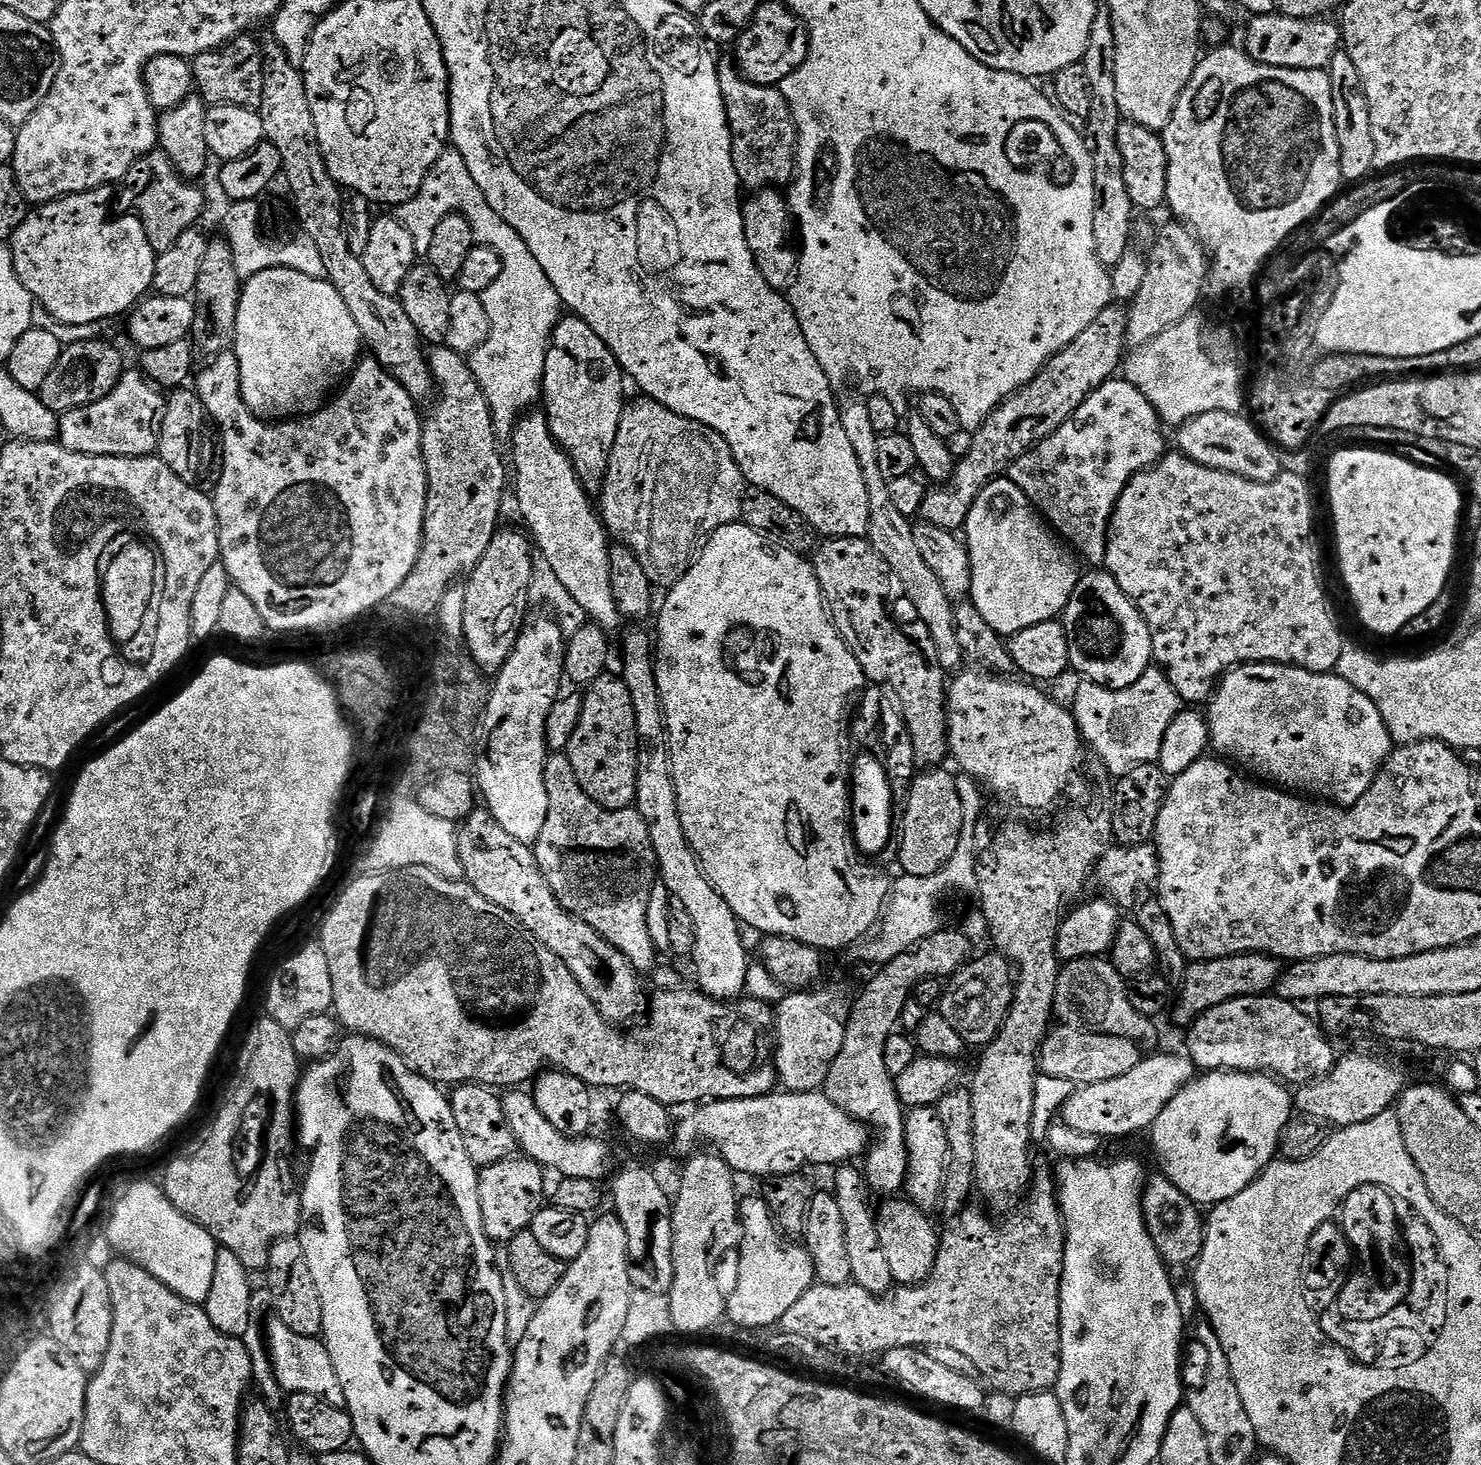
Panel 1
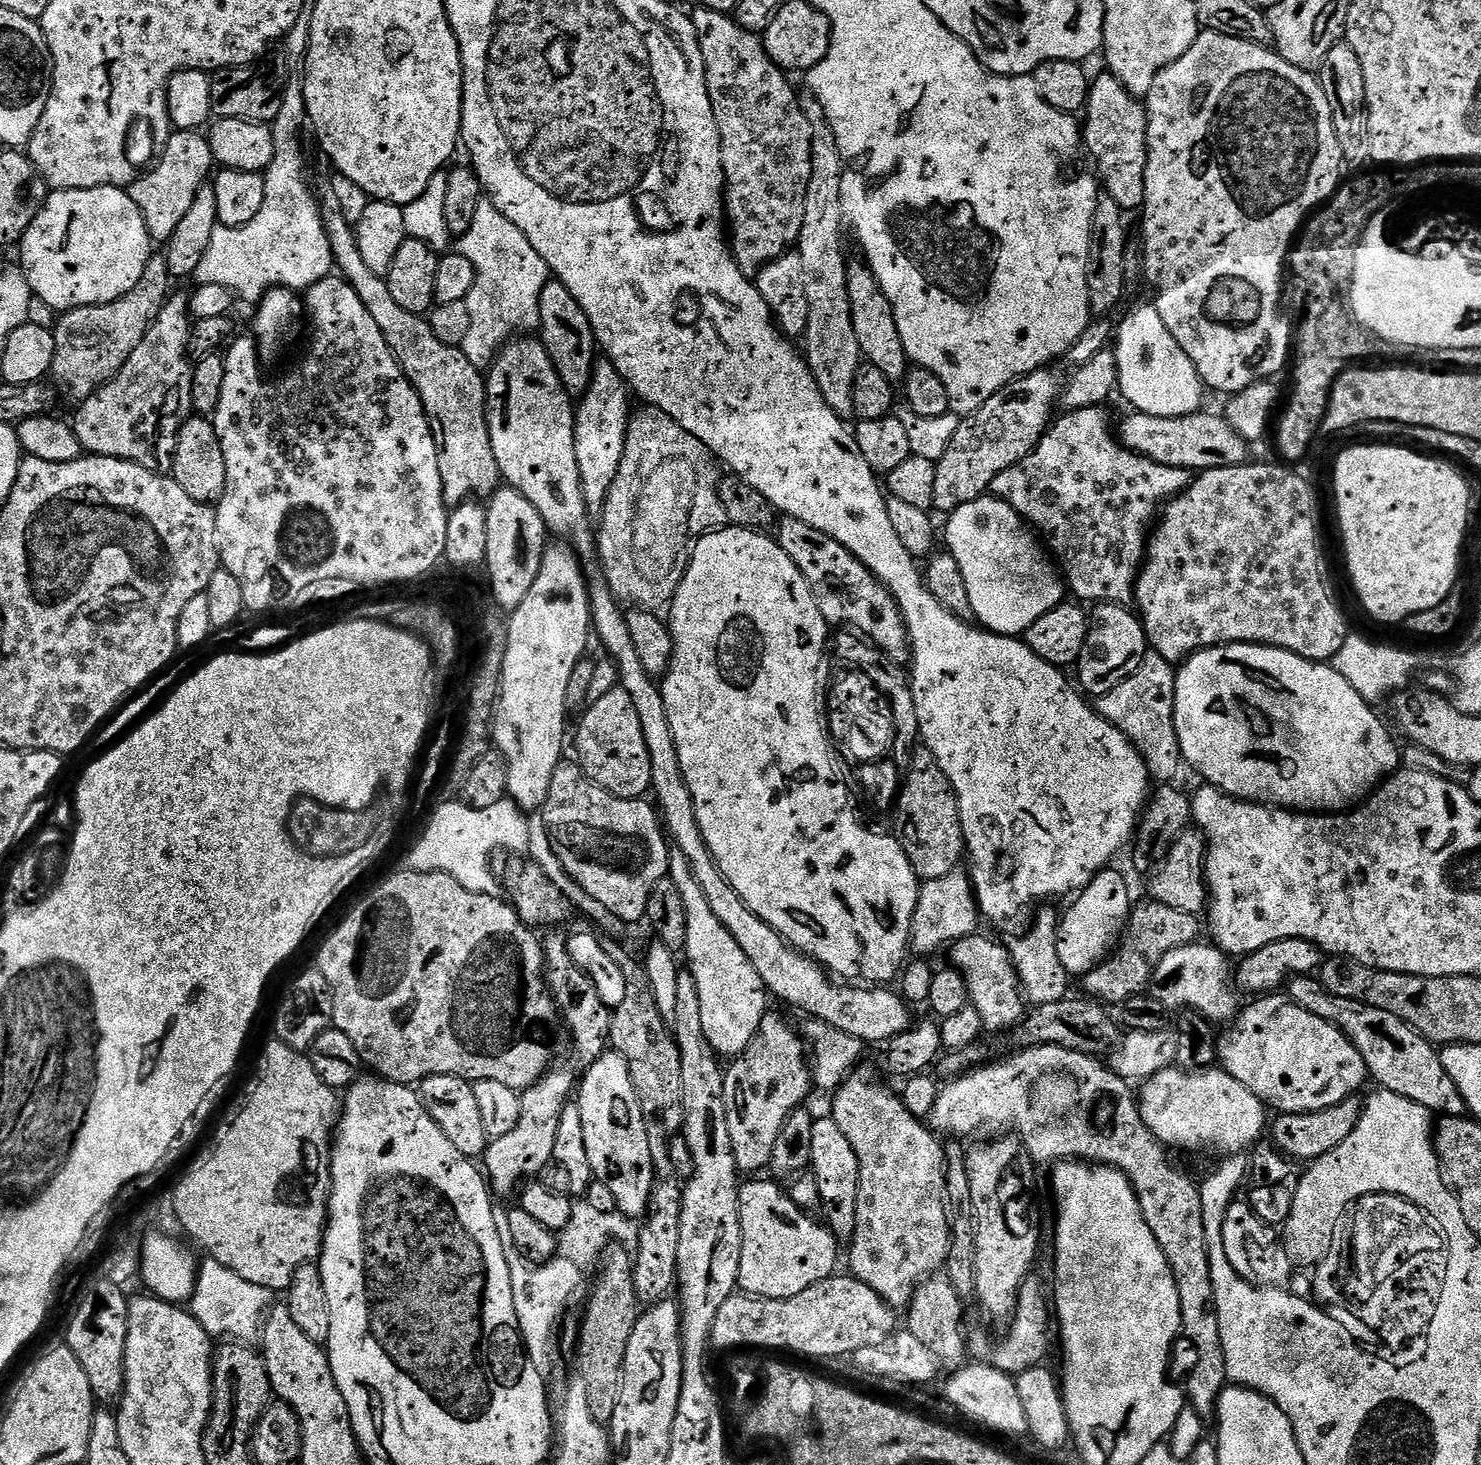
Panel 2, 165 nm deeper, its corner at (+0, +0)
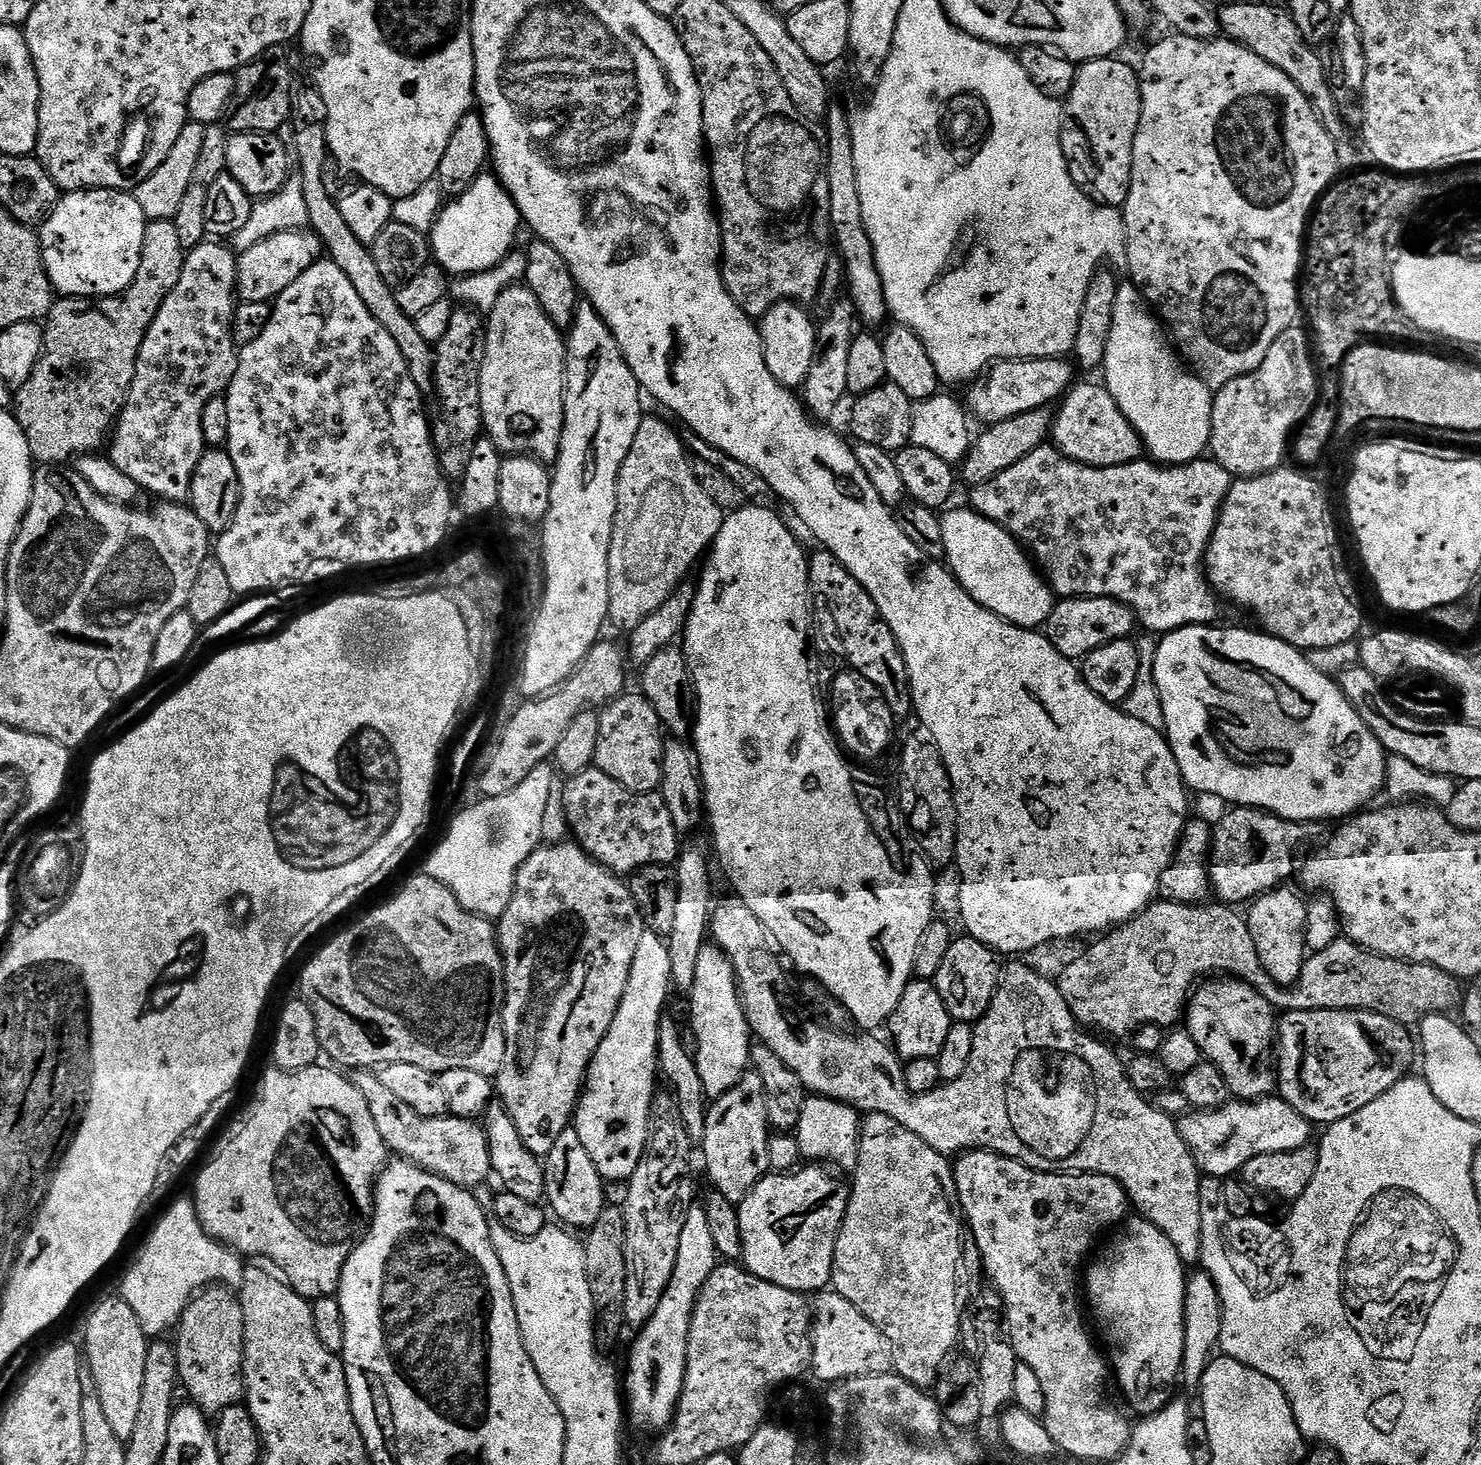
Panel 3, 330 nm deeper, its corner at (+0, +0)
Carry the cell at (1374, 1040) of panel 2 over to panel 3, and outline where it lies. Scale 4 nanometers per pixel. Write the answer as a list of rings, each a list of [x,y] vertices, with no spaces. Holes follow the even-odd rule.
[[[1289,886],[1273,888],[1251,901],[1246,908],[1250,938],[1254,938],[1254,950],[1258,950],[1261,966],[1276,984],[1291,986],[1302,974],[1306,959],[1306,914],[1309,901],[1303,900]]]

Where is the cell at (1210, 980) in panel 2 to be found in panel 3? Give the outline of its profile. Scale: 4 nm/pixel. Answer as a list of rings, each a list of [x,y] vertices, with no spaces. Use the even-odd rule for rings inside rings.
[[[1205,979],[1186,1004],[1186,1031],[1198,1042],[1201,1057],[1226,1078],[1229,1093],[1238,1100],[1268,1098],[1277,1091],[1275,1071],[1260,1065],[1260,1059],[1276,1043],[1277,1023],[1277,1009],[1245,980]]]

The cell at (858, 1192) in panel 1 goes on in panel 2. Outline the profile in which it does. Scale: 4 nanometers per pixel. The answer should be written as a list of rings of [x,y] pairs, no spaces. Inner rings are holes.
[[[831,1118],[814,1119],[814,1139],[810,1141],[810,1154],[812,1155],[810,1174],[818,1182],[820,1208],[822,1213],[824,1212],[826,1227],[836,1235],[837,1241],[851,1241],[858,1218],[858,1182],[860,1181],[858,1154],[854,1154],[854,1146],[850,1146],[846,1134],[838,1130],[838,1126]]]

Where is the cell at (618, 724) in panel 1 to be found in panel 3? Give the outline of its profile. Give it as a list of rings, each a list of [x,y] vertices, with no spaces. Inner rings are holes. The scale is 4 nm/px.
[[[625,691],[598,712],[598,746],[595,767],[633,790],[656,790],[660,786],[662,725],[654,706],[639,691]]]

